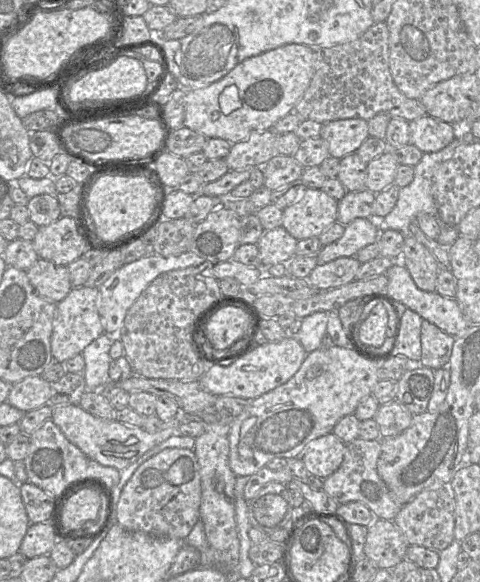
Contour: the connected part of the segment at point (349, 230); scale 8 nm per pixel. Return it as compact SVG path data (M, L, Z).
M356 218L345 226L340 239L322 247L316 256L317 262L326 264L341 257L353 257L359 250L376 242L379 233L376 220Z

